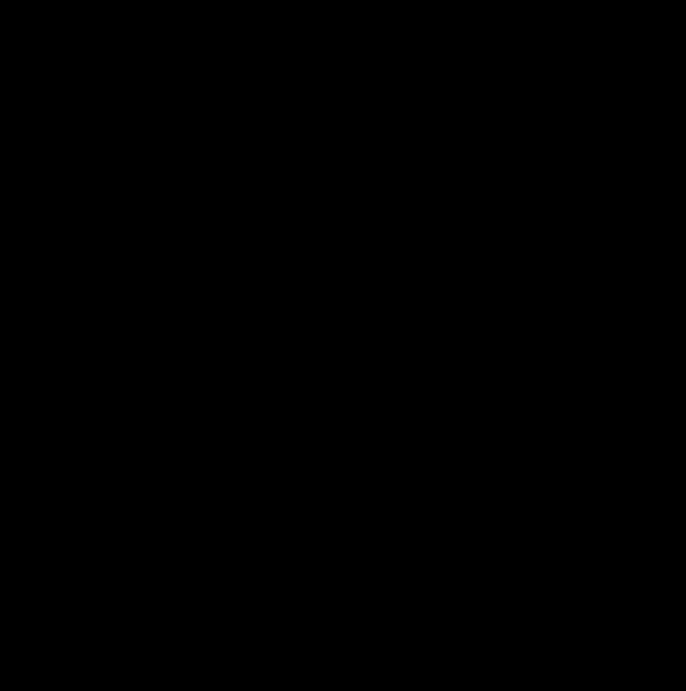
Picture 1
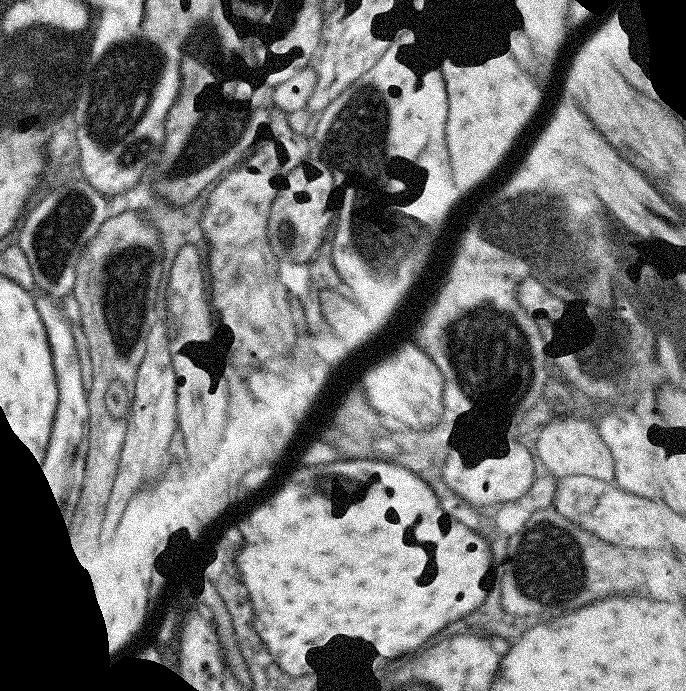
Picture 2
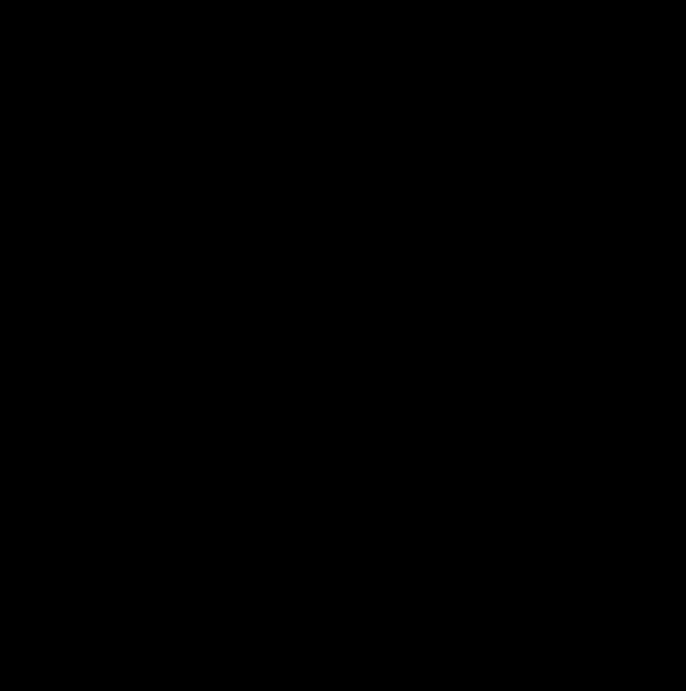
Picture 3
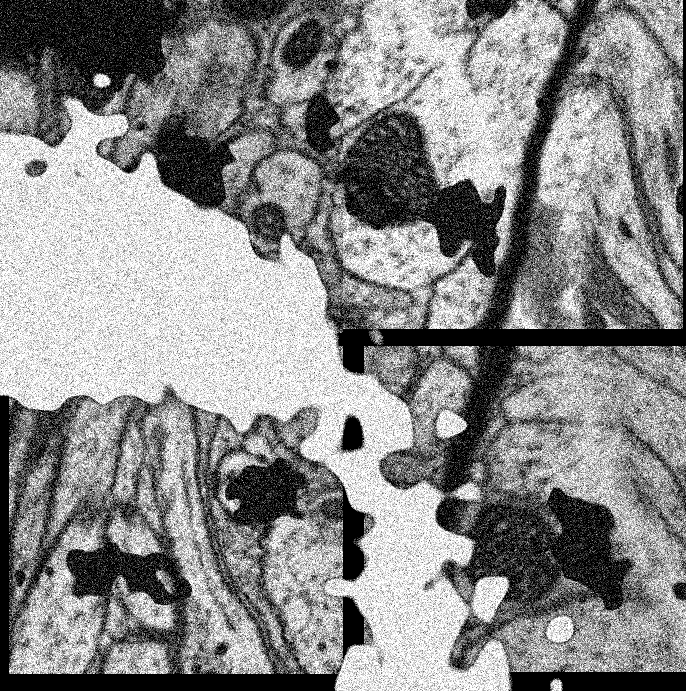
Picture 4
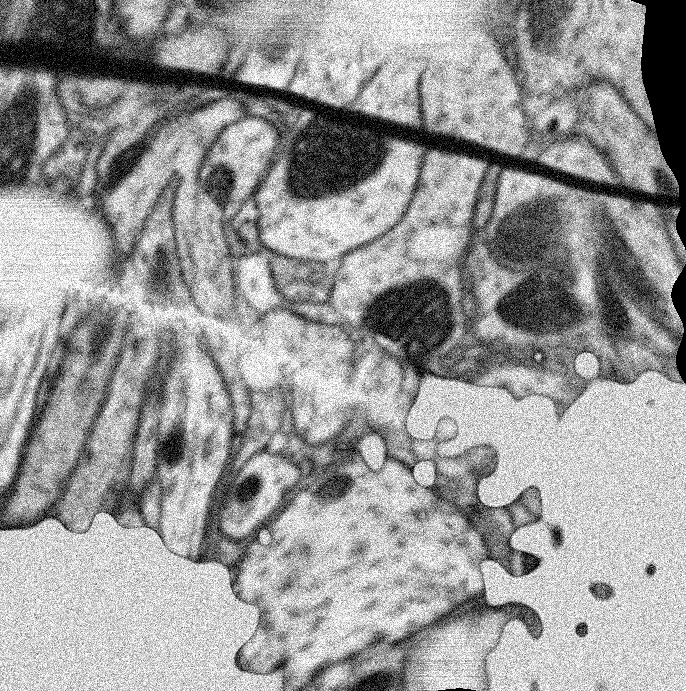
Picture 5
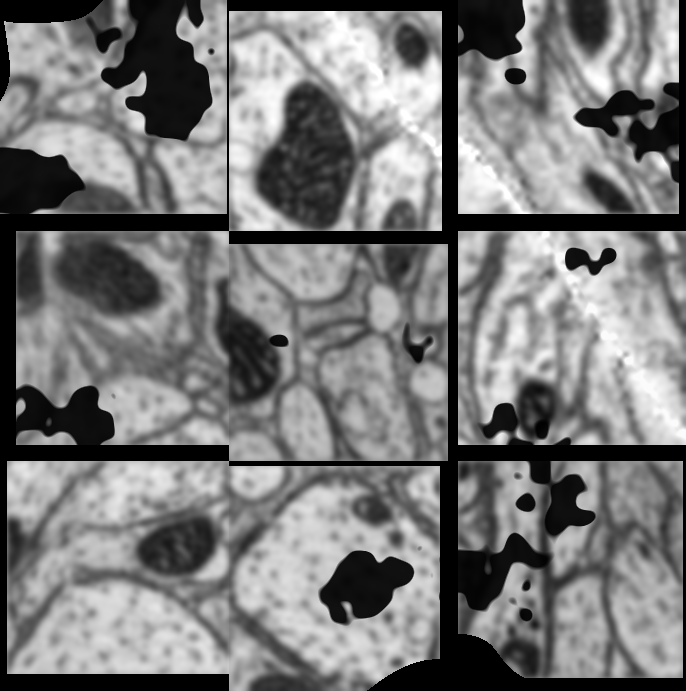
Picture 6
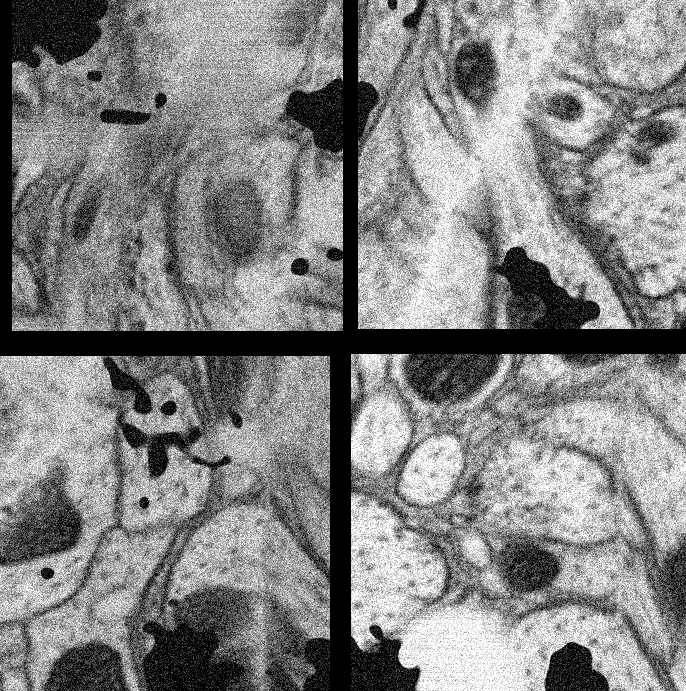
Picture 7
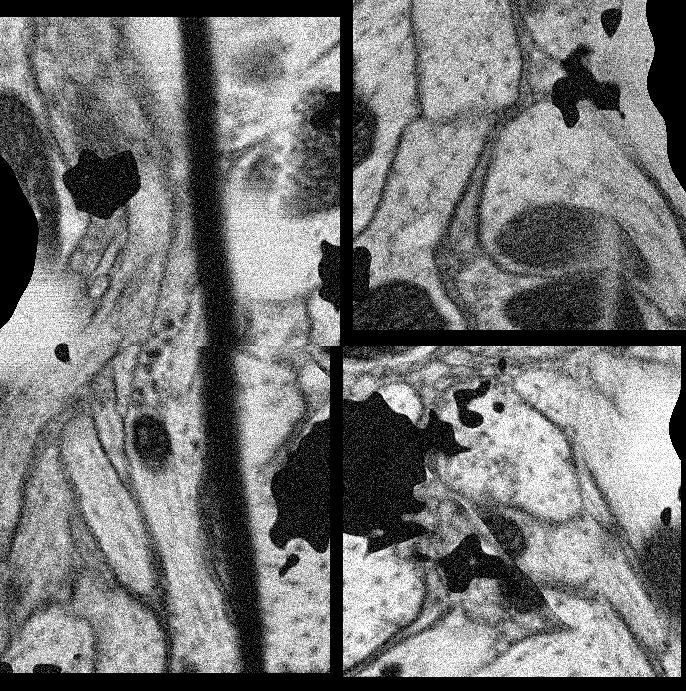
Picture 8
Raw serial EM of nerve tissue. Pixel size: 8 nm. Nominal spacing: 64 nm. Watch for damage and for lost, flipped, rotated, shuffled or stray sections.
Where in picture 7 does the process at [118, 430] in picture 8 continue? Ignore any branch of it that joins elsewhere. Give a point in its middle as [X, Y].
[435, 66]

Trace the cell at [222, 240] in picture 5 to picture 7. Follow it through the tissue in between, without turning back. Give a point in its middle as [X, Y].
[196, 266]

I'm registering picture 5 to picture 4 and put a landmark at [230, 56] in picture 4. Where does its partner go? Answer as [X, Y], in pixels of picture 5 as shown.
[211, 50]

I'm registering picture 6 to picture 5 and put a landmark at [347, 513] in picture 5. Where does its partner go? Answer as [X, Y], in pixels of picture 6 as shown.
[351, 537]

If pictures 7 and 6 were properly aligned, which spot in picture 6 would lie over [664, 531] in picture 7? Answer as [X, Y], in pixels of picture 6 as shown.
[31, 519]

